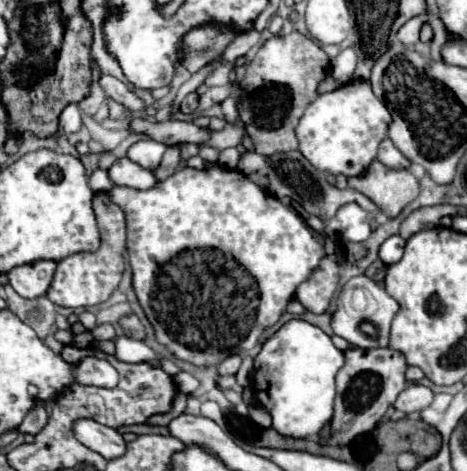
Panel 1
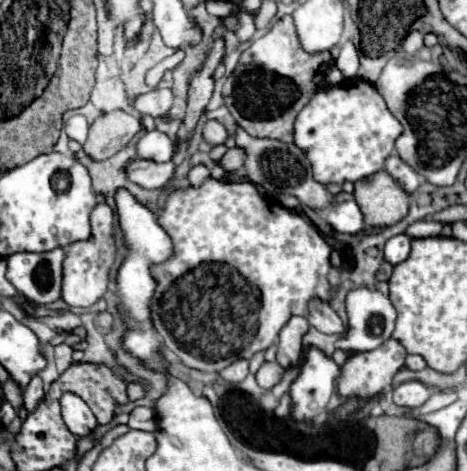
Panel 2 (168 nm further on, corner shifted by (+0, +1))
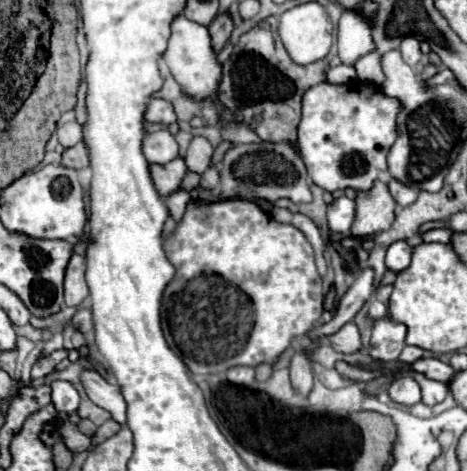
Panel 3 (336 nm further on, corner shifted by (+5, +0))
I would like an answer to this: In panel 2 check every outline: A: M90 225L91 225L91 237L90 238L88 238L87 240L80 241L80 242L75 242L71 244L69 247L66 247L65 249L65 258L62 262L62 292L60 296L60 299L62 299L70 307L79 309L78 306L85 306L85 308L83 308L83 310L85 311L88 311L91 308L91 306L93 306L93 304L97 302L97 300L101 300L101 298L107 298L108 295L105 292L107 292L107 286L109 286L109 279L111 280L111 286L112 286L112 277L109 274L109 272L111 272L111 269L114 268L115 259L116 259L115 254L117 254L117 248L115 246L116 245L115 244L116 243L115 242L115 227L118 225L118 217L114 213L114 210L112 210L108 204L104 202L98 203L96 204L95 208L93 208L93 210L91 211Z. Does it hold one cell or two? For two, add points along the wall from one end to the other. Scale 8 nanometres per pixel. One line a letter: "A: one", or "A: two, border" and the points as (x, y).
A: one

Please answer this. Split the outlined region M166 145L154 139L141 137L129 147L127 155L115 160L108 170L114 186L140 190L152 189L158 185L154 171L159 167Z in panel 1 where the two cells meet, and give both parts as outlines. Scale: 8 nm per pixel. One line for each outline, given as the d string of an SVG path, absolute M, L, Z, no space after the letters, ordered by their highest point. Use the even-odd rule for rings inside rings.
M141 137L140 140L129 147L126 157L134 163L139 163L141 167L156 171L161 160L163 160L165 150L166 145L160 143L160 141Z
M126 156L115 160L108 170L108 176L114 186L146 190L158 185L154 171L141 167Z

